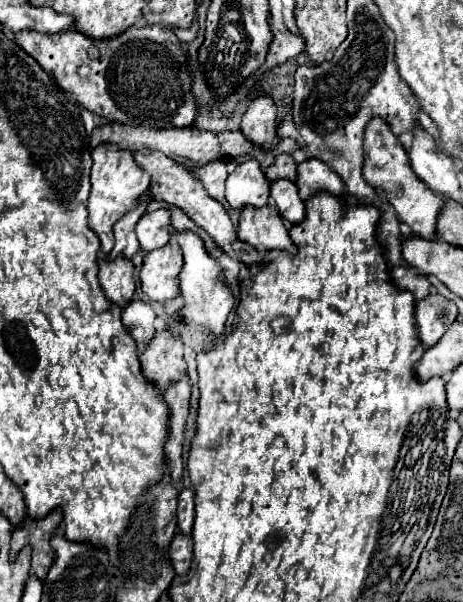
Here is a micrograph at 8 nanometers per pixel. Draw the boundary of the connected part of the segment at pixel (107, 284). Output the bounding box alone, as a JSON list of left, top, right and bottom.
[99,258,135,308]

